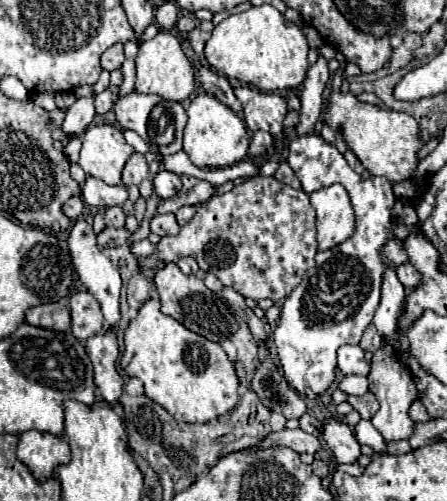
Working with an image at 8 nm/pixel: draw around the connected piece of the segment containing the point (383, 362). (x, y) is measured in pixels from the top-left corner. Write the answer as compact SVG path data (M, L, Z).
M383 343L379 351L375 351L373 361L371 361L371 373L369 377L369 391L377 397L379 401L379 411L371 419L373 427L383 435L387 443L409 439L411 433L415 433L415 421L409 417L409 407L417 399L417 387L411 377L411 371L403 363L403 359L397 359L395 349L389 343Z

